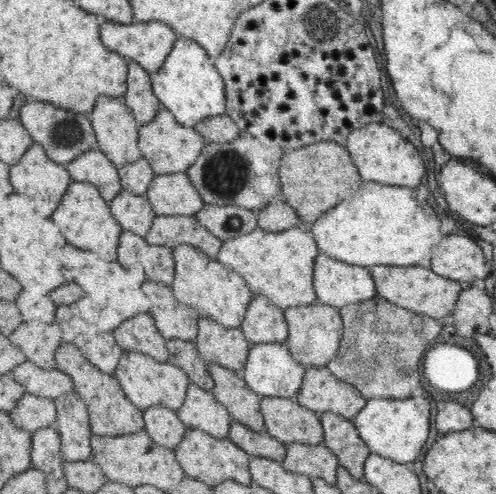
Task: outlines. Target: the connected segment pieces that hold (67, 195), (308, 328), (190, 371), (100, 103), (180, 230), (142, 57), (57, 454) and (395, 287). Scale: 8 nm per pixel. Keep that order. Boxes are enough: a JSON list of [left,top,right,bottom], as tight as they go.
[[52,181,123,261],[283,302,343,367],[166,339,214,391],[86,96,142,168],[144,216,222,259],[100,21,178,75],[31,426,63,476],[368,265,462,319]]

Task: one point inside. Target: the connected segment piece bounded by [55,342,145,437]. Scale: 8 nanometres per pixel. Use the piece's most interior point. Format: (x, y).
(110, 413)

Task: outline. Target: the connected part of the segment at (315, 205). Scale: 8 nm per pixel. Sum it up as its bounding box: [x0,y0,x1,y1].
[278,141,361,227]

